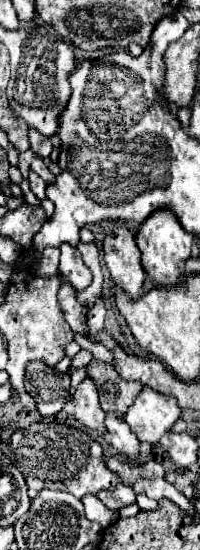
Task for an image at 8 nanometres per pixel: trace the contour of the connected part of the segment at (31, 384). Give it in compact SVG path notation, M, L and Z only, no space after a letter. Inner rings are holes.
M33 362L25 376L25 388L33 396L37 410L47 414L57 414L71 400L69 394L69 374L61 374L43 362Z

